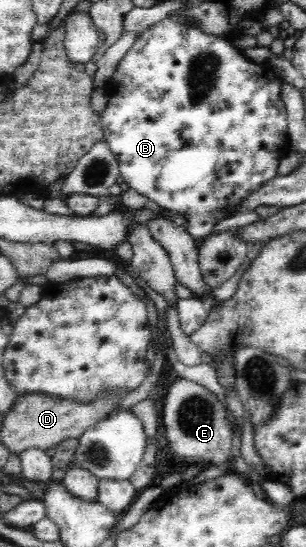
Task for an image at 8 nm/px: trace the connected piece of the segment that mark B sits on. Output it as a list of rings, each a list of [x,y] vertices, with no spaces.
[[[165,16],[163,20],[145,28],[136,37],[131,48],[119,60],[113,76],[106,83],[105,90],[109,99],[105,109],[100,113],[103,137],[106,144],[109,145],[110,152],[117,159],[120,175],[123,176],[130,188],[143,194],[143,196],[147,196],[151,205],[156,205],[165,211],[171,211],[172,214],[183,217],[188,234],[195,240],[202,239],[212,232],[213,227],[218,222],[239,213],[241,202],[249,194],[273,180],[278,175],[279,160],[290,152],[286,106],[282,99],[282,81],[271,66],[266,63],[253,62],[231,42],[215,38],[212,34],[204,34],[202,30],[196,28],[191,30],[190,26],[179,21],[177,16]]]

